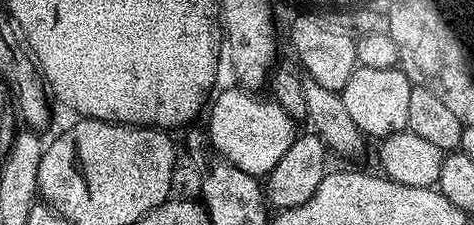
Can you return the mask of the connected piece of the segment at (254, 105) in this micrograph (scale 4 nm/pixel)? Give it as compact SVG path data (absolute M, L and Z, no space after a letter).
M244 87L227 88L210 105L211 117L205 123L205 131L210 147L215 148L216 157L229 161L237 170L260 178L281 162L285 150L293 146L297 135L297 121L281 108L276 100L266 95L257 96L254 91Z

